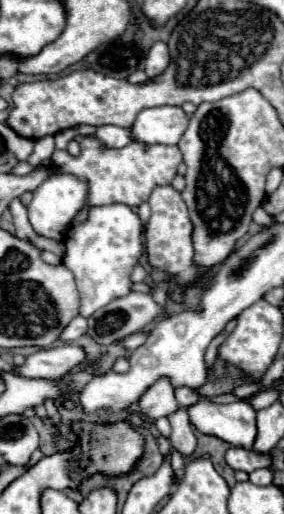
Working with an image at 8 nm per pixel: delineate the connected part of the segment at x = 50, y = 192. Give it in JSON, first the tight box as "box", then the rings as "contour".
{"box":[28,174,88,240],"contour":[[[50,174],[36,190],[34,190],[34,198],[28,204],[28,214],[30,214],[30,224],[32,228],[46,236],[46,238],[54,238],[54,240],[62,240],[64,234],[72,228],[72,220],[74,216],[86,206],[88,200],[88,184],[82,178],[76,178],[72,174]]]}

